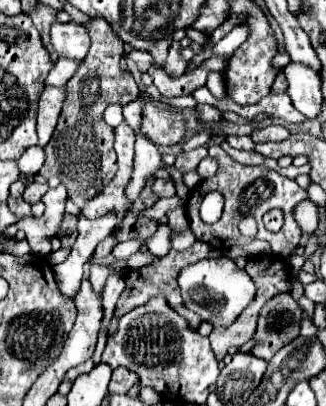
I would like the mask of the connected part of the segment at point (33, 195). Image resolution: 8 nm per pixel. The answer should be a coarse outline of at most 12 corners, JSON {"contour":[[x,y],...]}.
{"contour":[[33,182],[25,186],[23,200],[35,204],[41,192],[47,192],[47,184]]}

